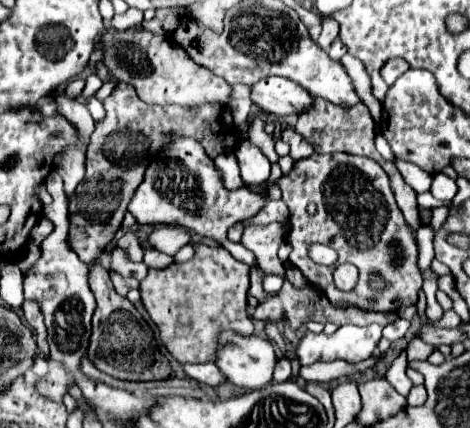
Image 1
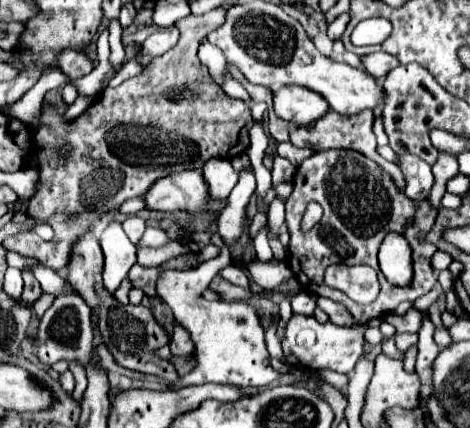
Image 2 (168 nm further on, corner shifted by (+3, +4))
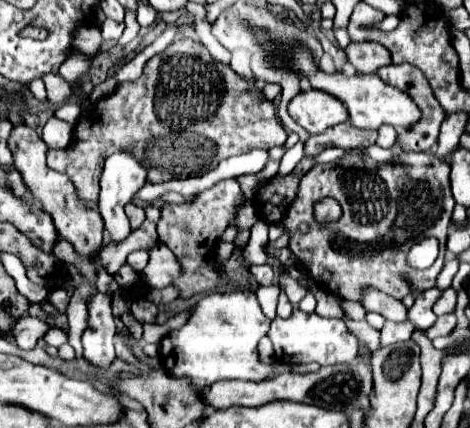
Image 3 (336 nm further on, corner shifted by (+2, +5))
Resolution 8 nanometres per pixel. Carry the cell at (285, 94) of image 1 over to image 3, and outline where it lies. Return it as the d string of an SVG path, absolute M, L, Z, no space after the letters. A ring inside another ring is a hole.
M312 87L304 89L288 107L292 119L296 119L310 135L324 133L332 125L348 121L348 111L340 99Z

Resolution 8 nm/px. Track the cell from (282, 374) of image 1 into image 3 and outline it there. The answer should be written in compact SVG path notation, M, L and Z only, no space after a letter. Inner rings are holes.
M270 285L270 287L258 287L256 289L260 307L264 313L268 313L270 319L276 317L276 303L278 303L278 295L280 295L280 287L278 285Z

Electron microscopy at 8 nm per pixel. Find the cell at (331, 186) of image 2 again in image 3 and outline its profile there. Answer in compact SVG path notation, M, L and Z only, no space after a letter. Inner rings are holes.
M400 151L400 163L376 163L356 155L340 159L336 165L314 165L300 181L296 201L288 207L282 225L292 231L290 249L296 259L308 269L310 277L336 293L342 299L360 301L360 289L376 287L394 299L408 293L420 293L436 287L436 277L444 267L444 249L448 225L454 211L454 197L450 193L450 165L434 155ZM322 197L336 197L342 203L342 219L320 227L314 221L312 205ZM306 223L308 233L298 233L298 225ZM392 233L402 239L402 253L362 253L370 243ZM436 237L440 241L440 257L426 271L416 271L406 265L408 239ZM392 289L392 293L388 293Z

